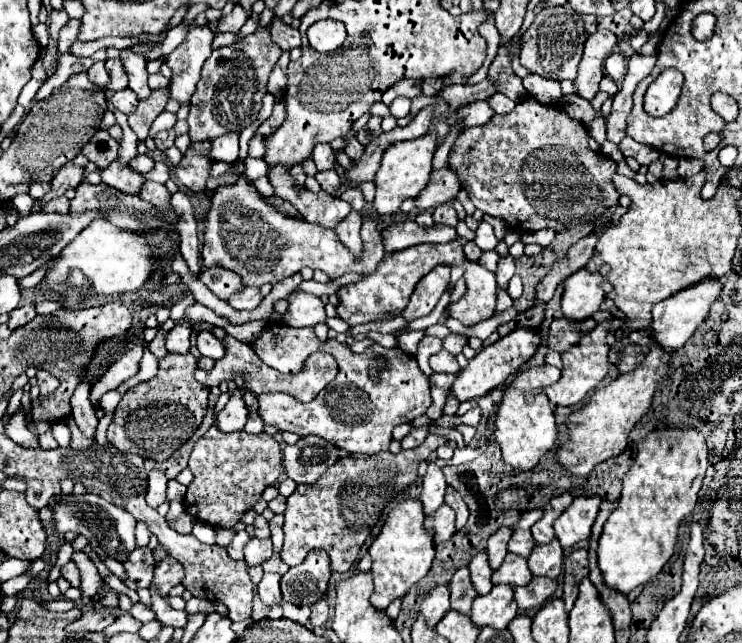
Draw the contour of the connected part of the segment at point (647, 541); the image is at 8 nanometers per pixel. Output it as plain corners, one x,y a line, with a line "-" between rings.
690,427
654,431
638,445
634,465
624,477
618,507
604,523
598,541
598,565
608,587
628,595
662,571
674,555
682,519
692,513
698,501
706,465
706,441

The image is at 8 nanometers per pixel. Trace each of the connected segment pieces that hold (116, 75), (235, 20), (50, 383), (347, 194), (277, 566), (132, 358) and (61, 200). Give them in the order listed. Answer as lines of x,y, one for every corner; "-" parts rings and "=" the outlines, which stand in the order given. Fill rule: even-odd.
120,57
116,59
108,59
106,61
106,71
110,75
110,83
108,83
108,91
120,91
120,89
126,89
128,87
128,75
124,73
124,67
120,65
=
236,5
232,9
230,15
226,15
220,23
218,23
218,31
240,31
240,27
246,23
246,19
250,17
250,13
244,13
244,9
240,9
240,5
=
40,369
40,371
36,373
36,379
38,379
38,387
40,387
40,395
42,395
42,397
50,395
50,393
56,391
56,387
58,387
58,379
56,379
54,375
50,375
48,371
44,371
44,369
=
350,187
350,189
346,189
340,197
342,197
346,203
350,203
350,207
356,209
356,211
362,211
362,209
368,205
368,201
364,199
364,193
362,193
360,187
=
272,555
262,567
264,567
266,573
280,573
280,575
284,575
288,571
288,565
282,563
282,559
278,555
=
134,343
120,359
116,359
106,369
106,373
92,385
92,401
94,403
98,403
106,391
120,387
124,381
128,381
130,377
134,377
138,373
142,351
144,351
144,343
=
62,195
62,197
56,197
50,203
46,203
42,207
42,211
44,213
68,213
68,207
70,207
70,201
68,201
68,197

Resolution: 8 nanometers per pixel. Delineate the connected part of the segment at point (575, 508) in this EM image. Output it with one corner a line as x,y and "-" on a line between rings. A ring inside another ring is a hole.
576,497
572,505
556,519
554,523
556,539
564,549
590,537
590,529
598,515
600,503
602,503
600,497

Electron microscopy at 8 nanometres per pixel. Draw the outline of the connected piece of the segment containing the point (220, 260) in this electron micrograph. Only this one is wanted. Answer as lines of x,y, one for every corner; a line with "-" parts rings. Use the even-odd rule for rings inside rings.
214,161
210,175
224,177
228,171
234,173
234,185
220,185
210,197
210,207
204,217
204,245
202,261
206,267
224,267
238,273
244,285
278,283
302,267
320,269
330,279
338,279
344,273
372,273
382,261
384,243
380,241
380,223
374,215
364,215
364,247
360,257
338,241
334,229
312,225
298,217
282,215
278,209
268,205
252,181
244,173
236,173
236,163

